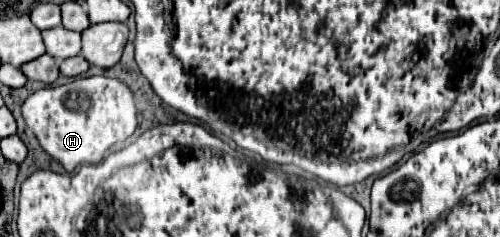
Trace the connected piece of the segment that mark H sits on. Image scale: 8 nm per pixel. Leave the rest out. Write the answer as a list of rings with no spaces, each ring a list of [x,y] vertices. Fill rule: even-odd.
[[[81,77],[67,85],[45,87],[29,95],[23,103],[27,127],[68,173],[84,163],[99,163],[103,154],[121,150],[125,139],[137,129],[135,113],[135,99],[129,87],[109,77]]]

